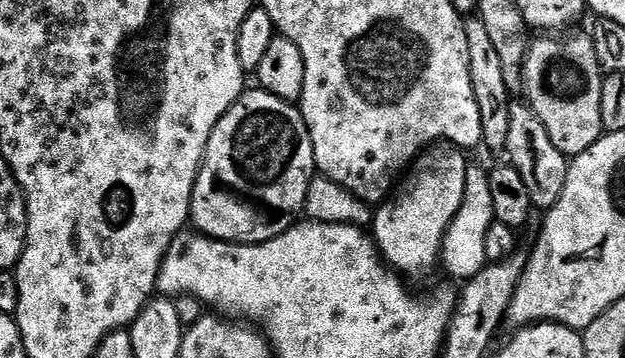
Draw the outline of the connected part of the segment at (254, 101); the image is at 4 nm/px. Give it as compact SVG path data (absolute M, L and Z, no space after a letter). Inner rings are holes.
M260 86L254 89L254 92L242 92L235 106L231 106L215 126L195 182L189 207L191 224L210 240L225 240L229 244L262 244L271 238L279 238L279 234L298 223L305 210L307 190L318 175L315 146L300 107L266 92Z

